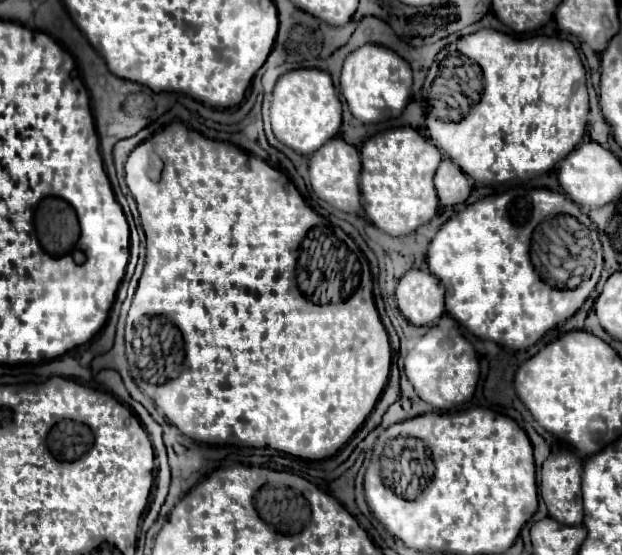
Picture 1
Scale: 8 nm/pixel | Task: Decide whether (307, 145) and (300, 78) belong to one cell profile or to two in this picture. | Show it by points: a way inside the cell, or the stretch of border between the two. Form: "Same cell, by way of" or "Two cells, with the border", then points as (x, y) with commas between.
Same cell, by way of (312, 139), (306, 119)

